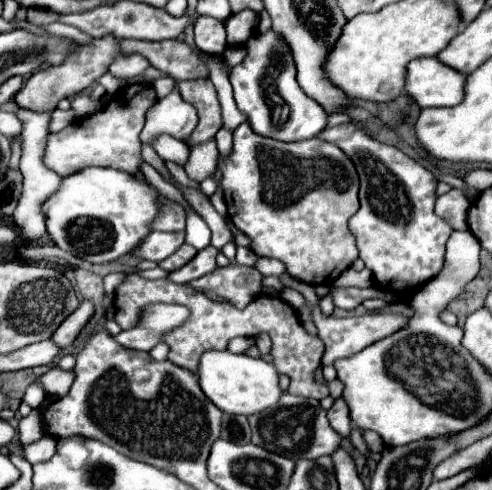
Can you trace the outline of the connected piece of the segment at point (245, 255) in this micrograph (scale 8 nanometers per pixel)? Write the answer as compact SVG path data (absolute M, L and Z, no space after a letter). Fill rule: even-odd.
M238 248L236 264L240 264L240 266L254 266L256 260L258 260L258 256L254 252L250 252L248 248Z

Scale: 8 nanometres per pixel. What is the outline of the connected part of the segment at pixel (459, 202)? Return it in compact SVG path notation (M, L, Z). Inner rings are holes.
M452 188L450 192L438 196L436 200L436 214L452 224L456 230L468 230L466 226L466 212L470 202L464 198L462 190Z

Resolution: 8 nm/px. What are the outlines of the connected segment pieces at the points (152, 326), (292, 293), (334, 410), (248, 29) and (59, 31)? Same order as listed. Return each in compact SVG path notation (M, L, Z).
M150 304L150 308L142 310L140 322L132 330L120 332L116 336L116 342L126 348L150 352L164 334L180 328L188 320L188 316L190 312L182 304Z
M286 288L282 294L280 294L290 306L294 306L296 310L300 310L300 308L304 308L306 306L306 300L304 300L304 296L300 294L300 292L296 292L296 290L292 290L292 288Z
M338 398L328 410L328 420L332 428L336 428L336 432L340 432L344 438L350 436L350 408L344 398Z
M242 10L238 14L232 14L226 20L226 32L228 32L228 44L240 46L246 44L246 40L254 34L258 24L258 14L250 10Z
M61 22L44 25L42 28L52 35L73 39L79 44L90 44L92 42L92 38L88 34Z

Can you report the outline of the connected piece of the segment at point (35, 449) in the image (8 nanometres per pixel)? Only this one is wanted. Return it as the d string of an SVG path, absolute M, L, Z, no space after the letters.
M48 436L24 447L25 459L31 464L48 461L56 451L57 441Z

